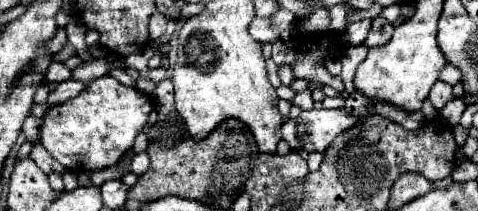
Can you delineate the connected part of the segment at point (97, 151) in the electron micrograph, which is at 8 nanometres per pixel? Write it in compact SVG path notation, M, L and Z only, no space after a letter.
M99 77L67 103L51 107L41 125L41 145L73 173L91 173L117 165L145 127L155 101L139 89L121 85L115 77Z

